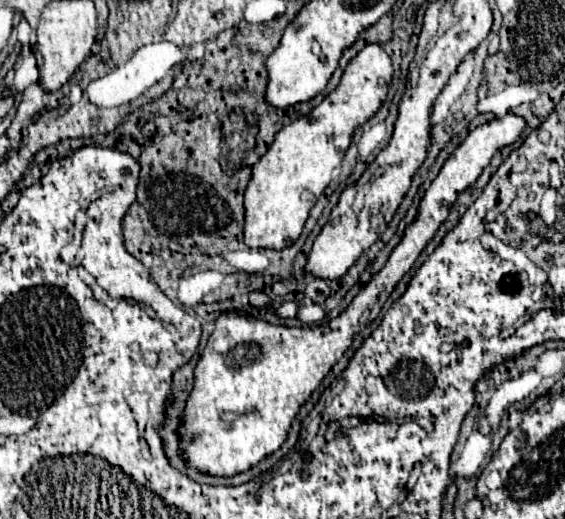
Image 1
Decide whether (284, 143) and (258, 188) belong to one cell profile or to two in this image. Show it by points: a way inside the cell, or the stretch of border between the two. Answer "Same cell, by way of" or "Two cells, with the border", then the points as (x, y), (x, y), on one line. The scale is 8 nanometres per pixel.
Same cell, by way of (279, 179)

